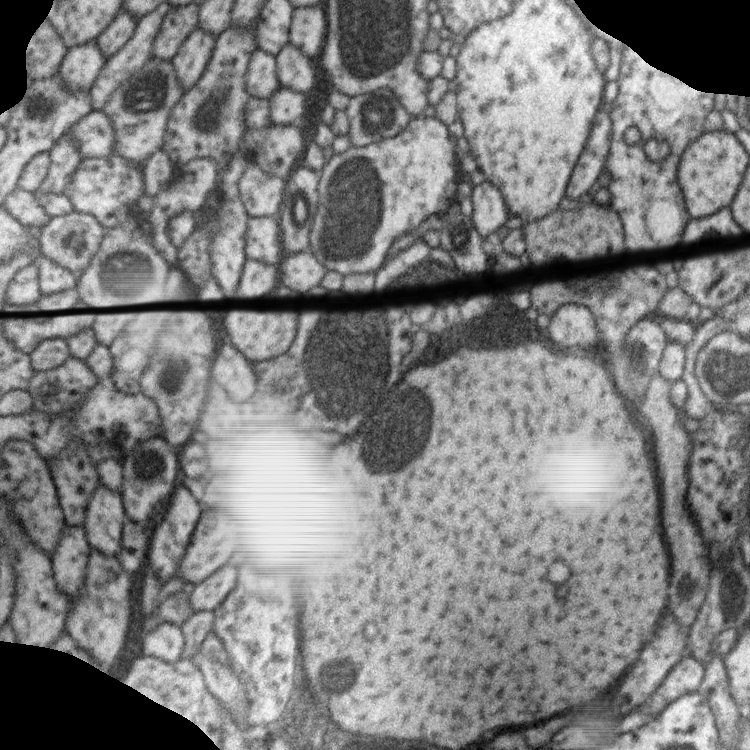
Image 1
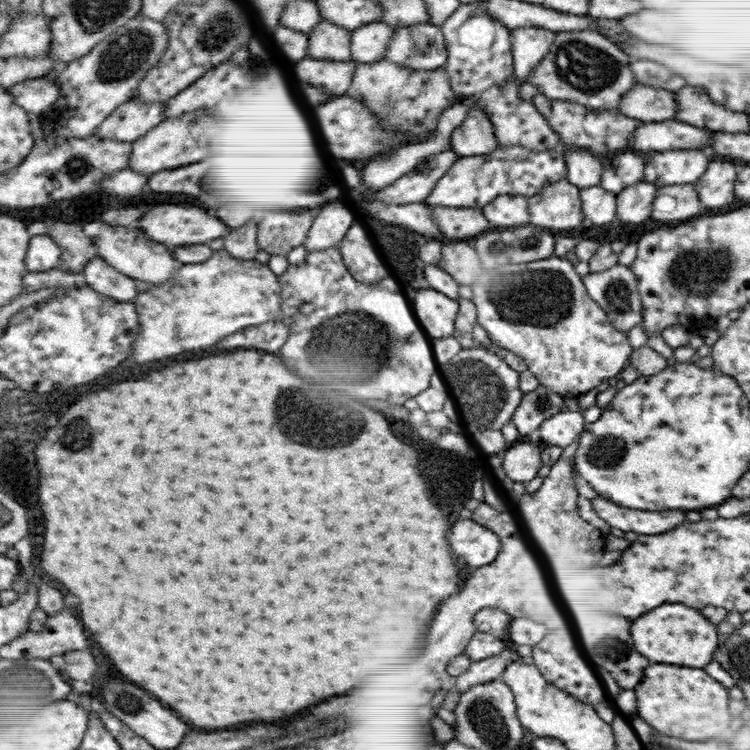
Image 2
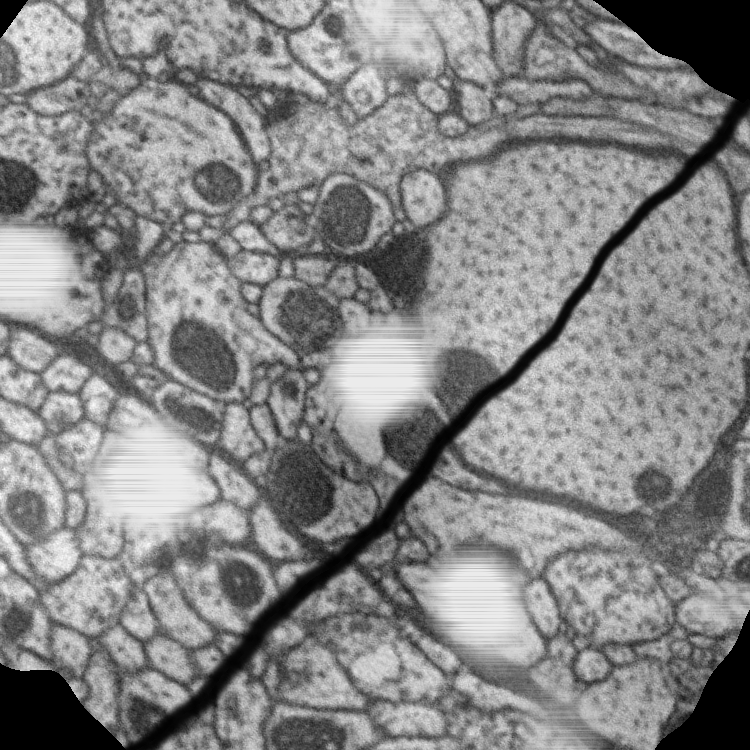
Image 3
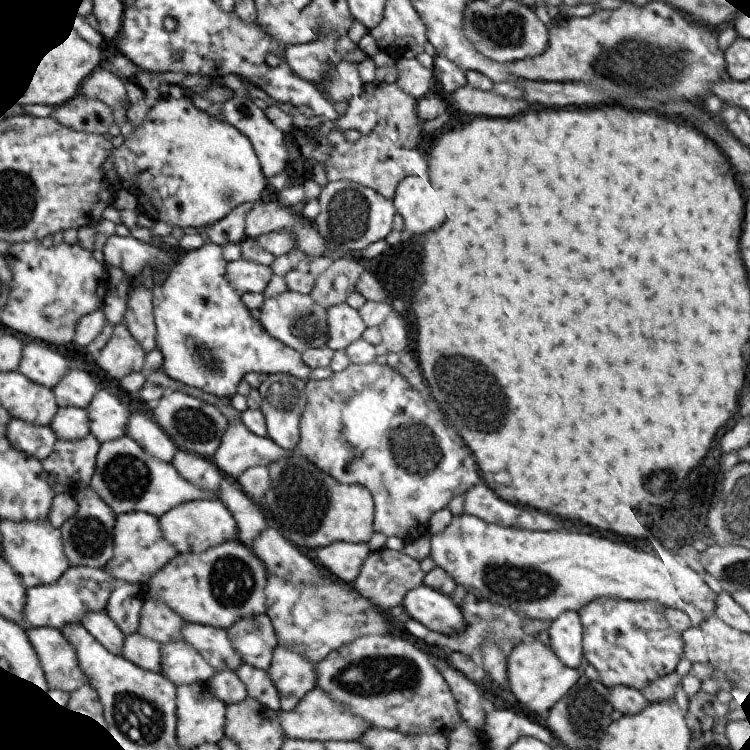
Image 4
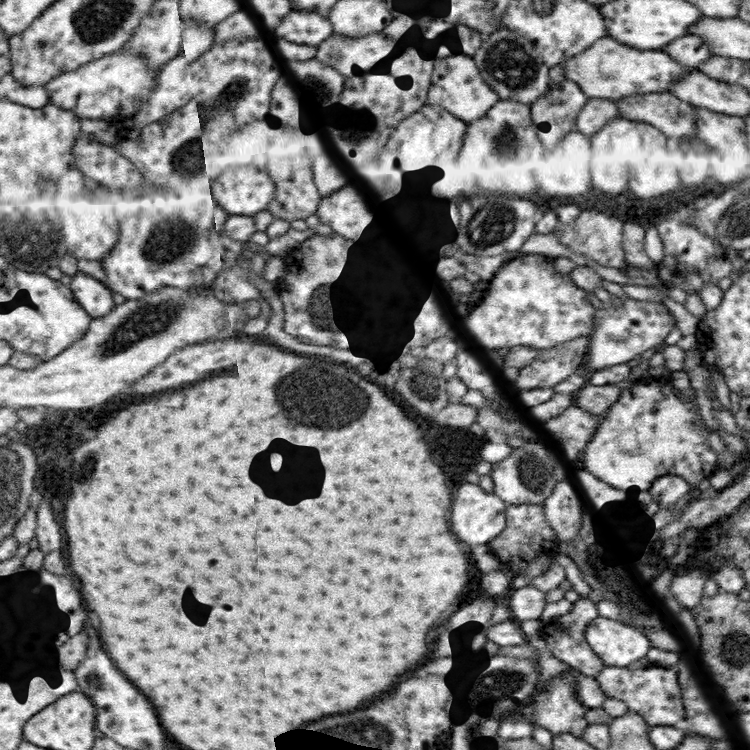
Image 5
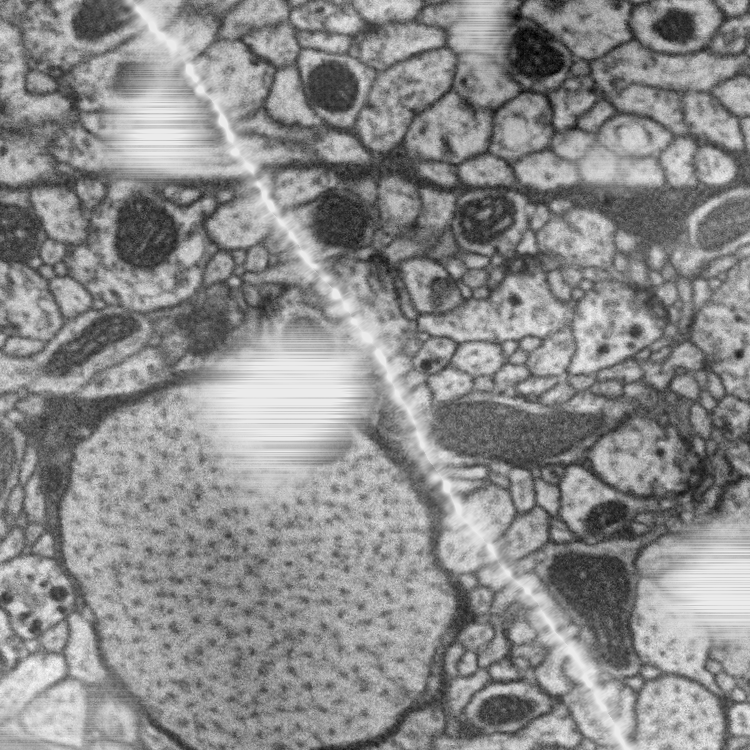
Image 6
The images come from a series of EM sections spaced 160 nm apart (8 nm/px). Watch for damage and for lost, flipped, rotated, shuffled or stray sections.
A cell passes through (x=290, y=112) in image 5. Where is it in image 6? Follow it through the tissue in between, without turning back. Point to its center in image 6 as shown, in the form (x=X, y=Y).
(x=288, y=103)

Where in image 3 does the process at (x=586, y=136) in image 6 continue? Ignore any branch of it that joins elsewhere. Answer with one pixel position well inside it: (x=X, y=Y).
(x=60, y=410)

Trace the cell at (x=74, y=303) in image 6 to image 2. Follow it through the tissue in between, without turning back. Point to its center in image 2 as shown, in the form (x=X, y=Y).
(x=101, y=276)

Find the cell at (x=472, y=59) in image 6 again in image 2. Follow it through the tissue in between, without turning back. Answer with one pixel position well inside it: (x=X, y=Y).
(x=475, y=137)

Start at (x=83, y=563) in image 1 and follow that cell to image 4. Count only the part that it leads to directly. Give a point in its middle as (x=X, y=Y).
(x=392, y=747)

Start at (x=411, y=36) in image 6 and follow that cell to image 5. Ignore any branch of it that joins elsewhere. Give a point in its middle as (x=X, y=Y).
(x=352, y=57)

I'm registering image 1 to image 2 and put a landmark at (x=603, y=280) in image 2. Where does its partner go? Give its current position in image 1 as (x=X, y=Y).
(x=353, y=131)

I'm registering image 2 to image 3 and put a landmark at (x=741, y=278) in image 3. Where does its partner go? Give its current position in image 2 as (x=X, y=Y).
(x=131, y=664)

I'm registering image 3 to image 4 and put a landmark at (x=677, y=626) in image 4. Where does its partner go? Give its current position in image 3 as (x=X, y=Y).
(x=661, y=602)

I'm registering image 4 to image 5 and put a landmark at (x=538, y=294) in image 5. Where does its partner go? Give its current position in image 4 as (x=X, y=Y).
(x=201, y=348)

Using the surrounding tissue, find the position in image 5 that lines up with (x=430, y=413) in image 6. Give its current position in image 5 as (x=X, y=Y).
(x=466, y=389)

